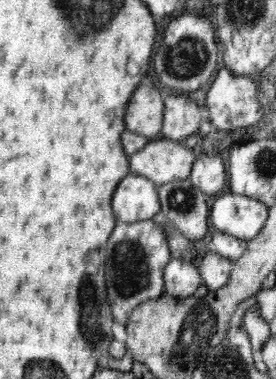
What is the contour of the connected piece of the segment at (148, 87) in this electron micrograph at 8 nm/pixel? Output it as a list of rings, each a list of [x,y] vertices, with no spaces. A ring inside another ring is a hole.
[[[144,76],[131,94],[124,114],[126,129],[149,139],[160,138],[163,126],[163,100],[151,76]]]

